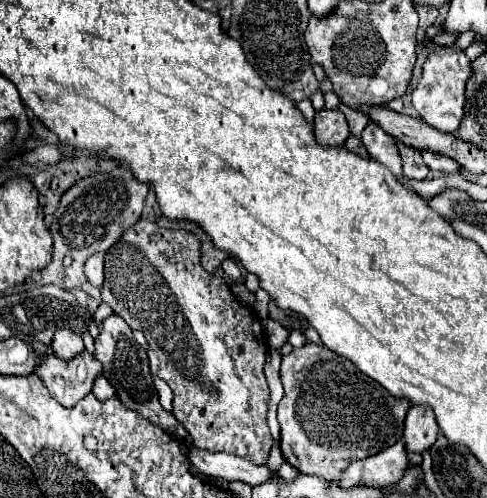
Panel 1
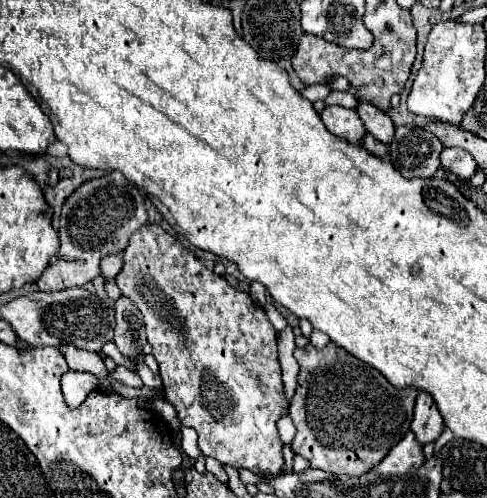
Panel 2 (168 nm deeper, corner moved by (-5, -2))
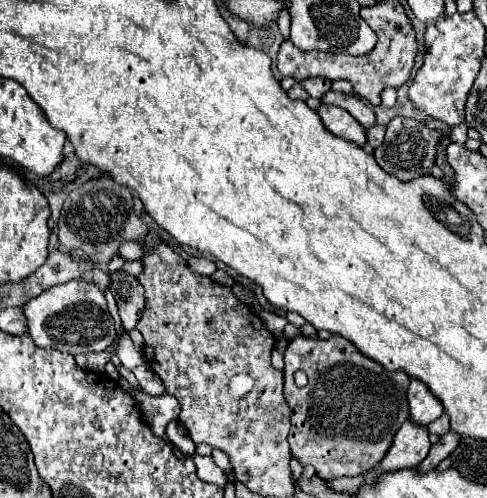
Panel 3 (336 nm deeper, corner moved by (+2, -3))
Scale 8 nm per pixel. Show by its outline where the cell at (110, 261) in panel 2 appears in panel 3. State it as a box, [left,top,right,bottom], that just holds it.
[118,242,144,260]

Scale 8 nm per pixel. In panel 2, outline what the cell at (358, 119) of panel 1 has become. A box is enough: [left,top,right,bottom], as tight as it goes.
[325,89,357,109]

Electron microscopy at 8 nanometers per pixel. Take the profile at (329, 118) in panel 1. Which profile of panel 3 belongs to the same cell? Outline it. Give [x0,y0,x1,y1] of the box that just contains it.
[318,104,366,146]

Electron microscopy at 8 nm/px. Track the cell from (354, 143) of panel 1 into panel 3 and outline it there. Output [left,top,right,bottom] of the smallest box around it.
[366,126,386,150]

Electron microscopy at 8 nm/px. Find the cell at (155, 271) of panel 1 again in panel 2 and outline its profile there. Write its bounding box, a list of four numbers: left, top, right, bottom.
[117,225,289,479]

